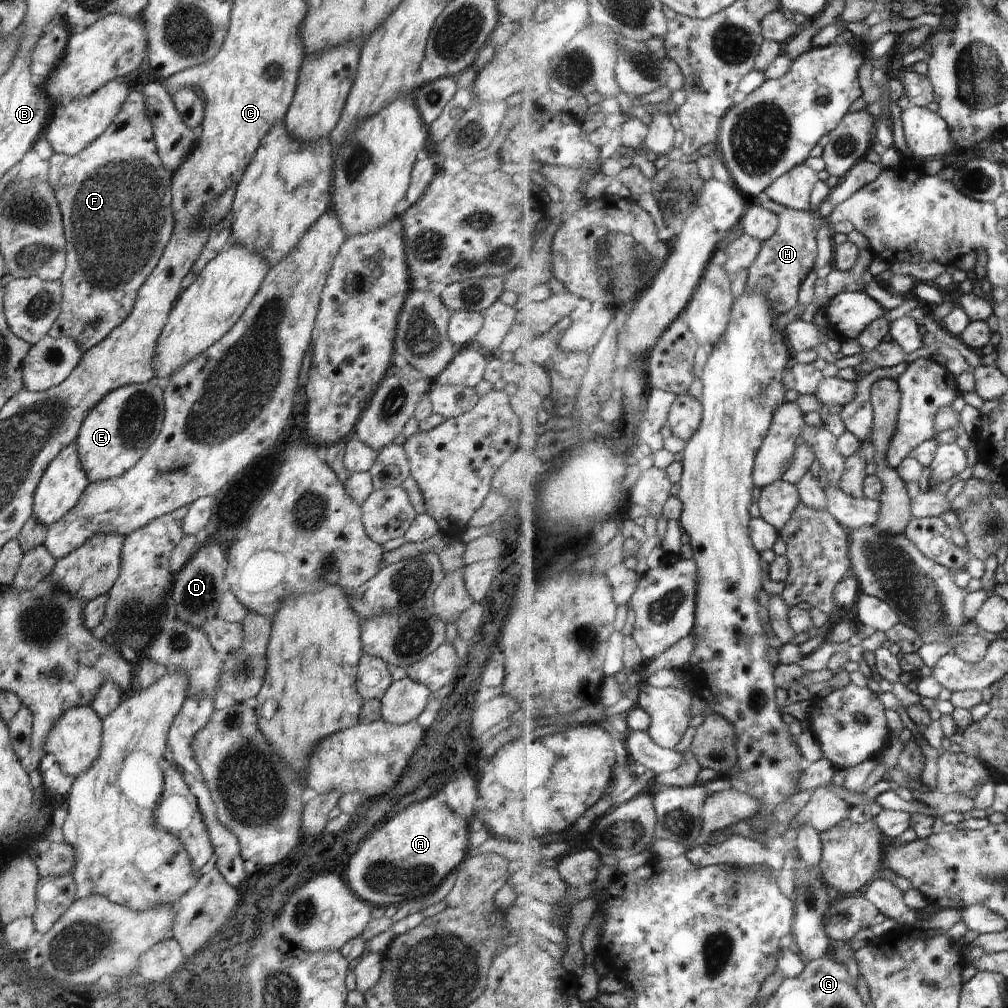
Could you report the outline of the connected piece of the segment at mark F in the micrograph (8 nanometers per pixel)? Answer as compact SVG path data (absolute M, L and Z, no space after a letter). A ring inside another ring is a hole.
M133 86L122 110L97 140L74 156L55 153L49 159L46 181L54 190L64 220L66 265L59 280L62 286L60 313L48 336L74 338L84 353L105 340L128 318L136 304L138 290L158 265L174 231L173 174L162 166L152 134L144 96Z

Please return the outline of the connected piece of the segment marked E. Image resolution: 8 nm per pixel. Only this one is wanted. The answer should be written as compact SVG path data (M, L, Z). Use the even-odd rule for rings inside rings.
M155 382L126 384L106 394L82 422L75 440L80 464L90 482L109 480L136 466L163 426L164 392Z

